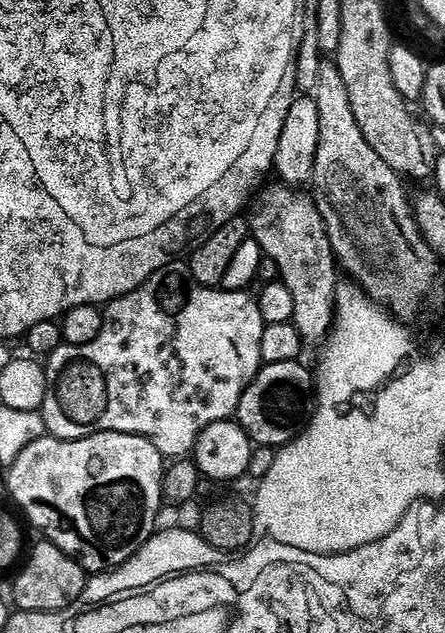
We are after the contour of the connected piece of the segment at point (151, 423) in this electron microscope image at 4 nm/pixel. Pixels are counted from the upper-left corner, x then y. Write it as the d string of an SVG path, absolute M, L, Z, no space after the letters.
M175 262L161 269L160 272L153 273L137 290L112 300L106 305L103 313L101 334L97 334L93 342L85 346L64 343L46 361L47 393L41 411L48 433L56 440L80 440L102 432L124 432L134 436L144 436L146 440L151 440L153 446L157 446L157 450L165 458L183 458L194 453L197 438L210 424L230 420L238 413L243 391L250 386L263 364L261 334L265 325L261 318L258 299L254 295L249 295L246 291L227 292L219 288L201 286L192 278L190 267L186 263Z

